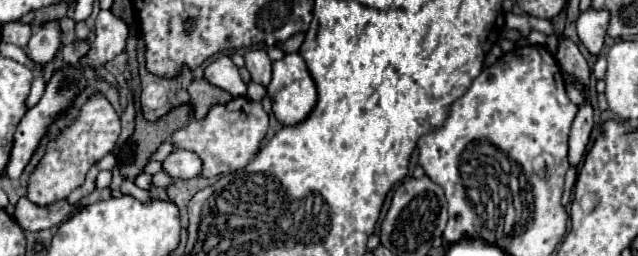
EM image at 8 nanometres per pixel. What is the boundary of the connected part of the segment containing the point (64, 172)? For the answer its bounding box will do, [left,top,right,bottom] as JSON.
[28,94,120,206]

